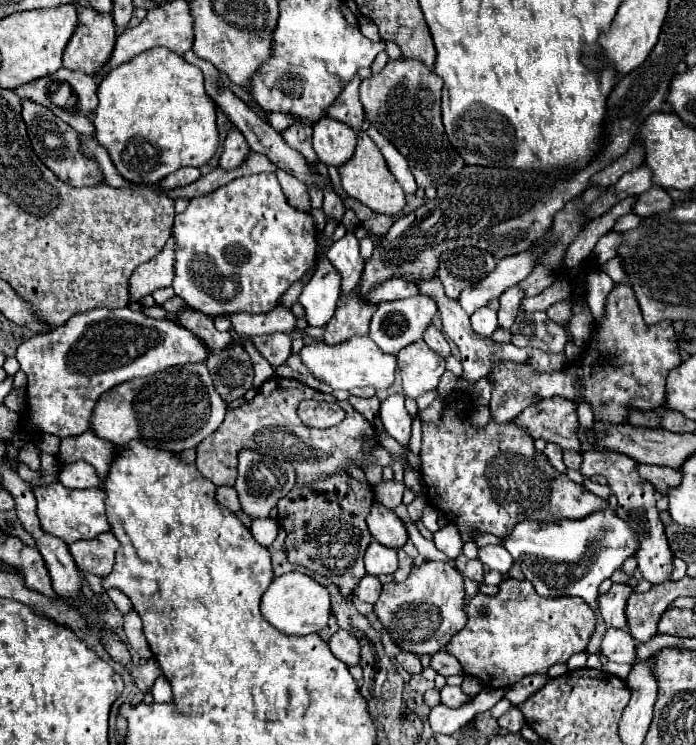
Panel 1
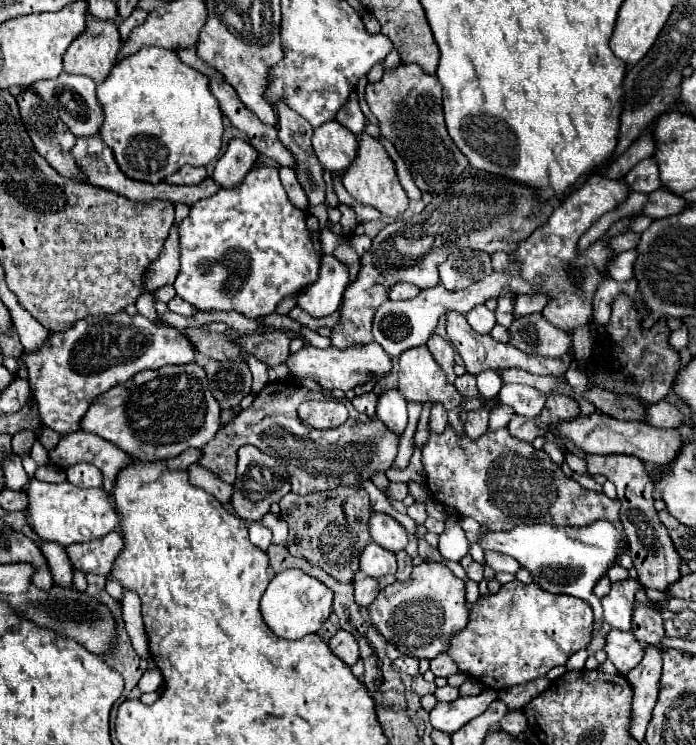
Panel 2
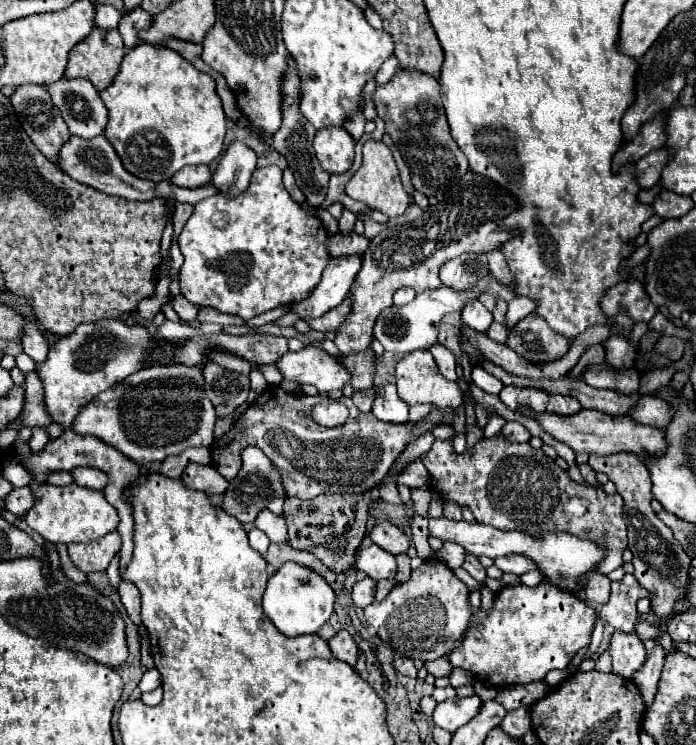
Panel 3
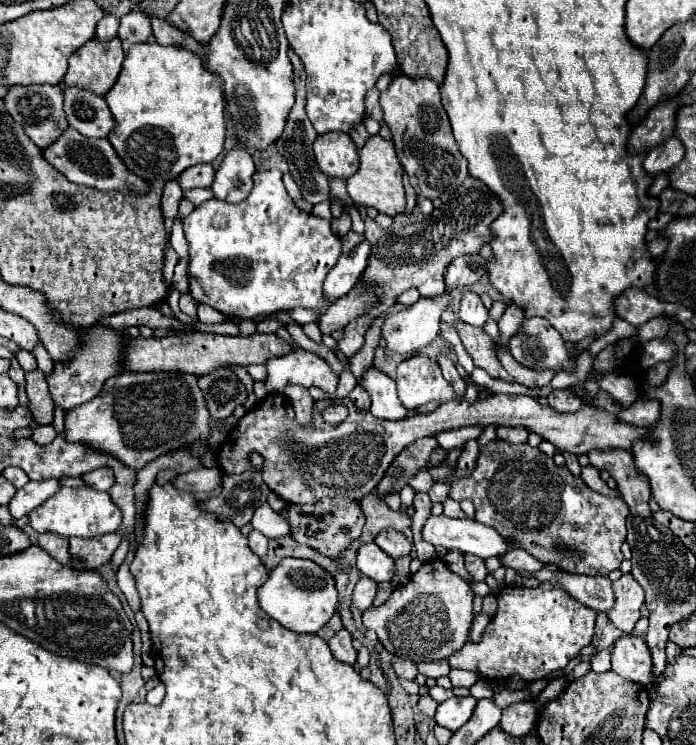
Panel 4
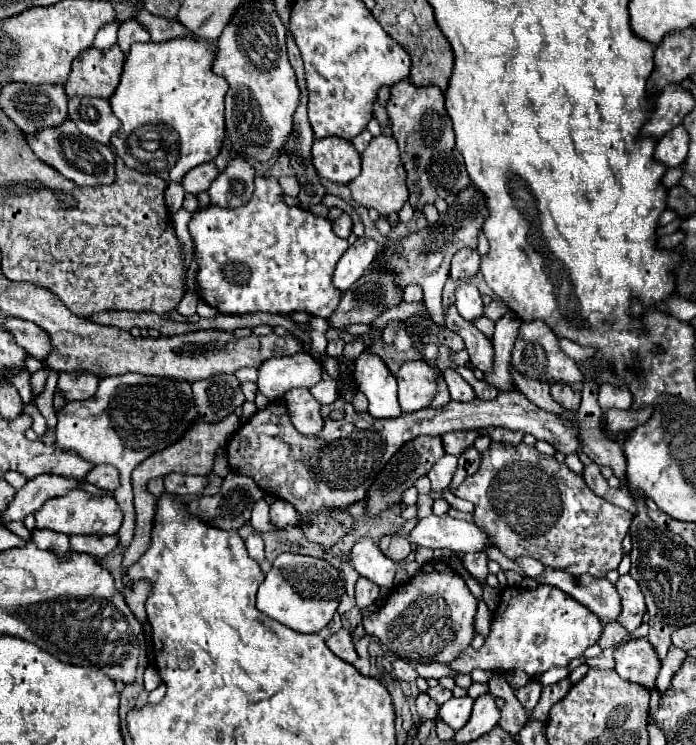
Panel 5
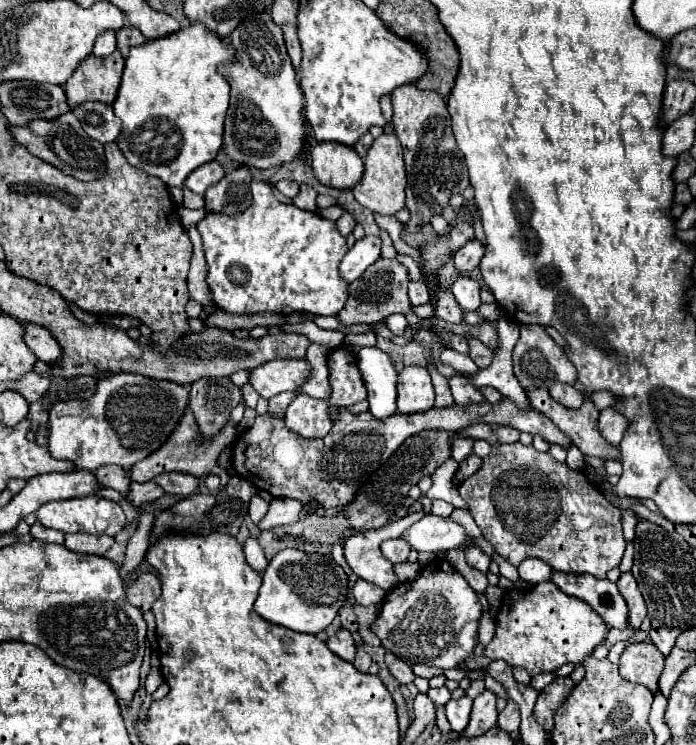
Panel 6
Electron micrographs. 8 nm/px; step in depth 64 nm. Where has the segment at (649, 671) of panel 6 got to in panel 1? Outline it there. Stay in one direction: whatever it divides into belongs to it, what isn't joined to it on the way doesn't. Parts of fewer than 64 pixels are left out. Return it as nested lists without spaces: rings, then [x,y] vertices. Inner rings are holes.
[[[608,628],[602,638],[600,654],[612,662],[634,664],[634,648],[636,648],[636,640],[630,636],[630,632]]]

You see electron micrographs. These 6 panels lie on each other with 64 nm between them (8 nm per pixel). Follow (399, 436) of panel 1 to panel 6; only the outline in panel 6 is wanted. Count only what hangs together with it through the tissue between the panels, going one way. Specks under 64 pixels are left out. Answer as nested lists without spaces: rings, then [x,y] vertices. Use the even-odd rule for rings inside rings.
[[[362,348],[356,356],[362,380],[368,390],[370,414],[386,418],[396,412],[396,376],[394,364],[388,354],[378,348]]]

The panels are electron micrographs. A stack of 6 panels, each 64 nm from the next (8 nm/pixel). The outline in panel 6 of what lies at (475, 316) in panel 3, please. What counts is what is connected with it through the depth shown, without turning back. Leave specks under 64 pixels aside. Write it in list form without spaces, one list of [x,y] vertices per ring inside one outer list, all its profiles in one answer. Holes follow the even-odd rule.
[[[462,274],[456,278],[454,286],[452,286],[452,294],[456,296],[458,306],[462,308],[462,312],[476,312],[480,308],[480,286],[476,280],[472,280],[470,276]]]

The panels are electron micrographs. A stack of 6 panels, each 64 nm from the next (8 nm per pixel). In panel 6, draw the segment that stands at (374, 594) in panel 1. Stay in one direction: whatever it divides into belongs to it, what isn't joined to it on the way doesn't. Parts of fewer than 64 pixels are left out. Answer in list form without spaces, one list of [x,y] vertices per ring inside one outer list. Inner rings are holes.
[[[358,580],[356,586],[354,586],[354,598],[356,598],[356,604],[360,606],[370,606],[370,604],[380,604],[386,596],[386,592],[382,588],[378,588],[376,584],[370,584],[366,580]]]

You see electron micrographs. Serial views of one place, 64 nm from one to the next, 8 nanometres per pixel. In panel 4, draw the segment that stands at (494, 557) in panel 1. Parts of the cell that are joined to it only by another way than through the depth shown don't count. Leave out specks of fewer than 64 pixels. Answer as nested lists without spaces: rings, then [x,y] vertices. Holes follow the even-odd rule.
[[[510,550],[510,552],[506,552],[502,556],[502,564],[506,568],[514,568],[518,572],[528,572],[528,574],[534,574],[534,572],[544,568],[544,564],[540,560],[536,560],[534,556],[530,556],[524,550]]]

